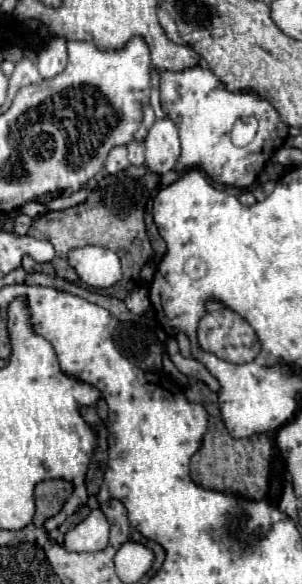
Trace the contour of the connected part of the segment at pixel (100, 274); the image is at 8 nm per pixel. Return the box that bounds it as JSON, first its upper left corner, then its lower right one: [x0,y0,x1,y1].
[69,247,121,289]

